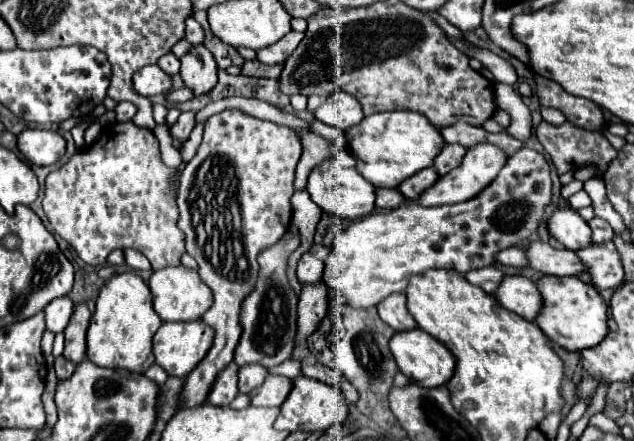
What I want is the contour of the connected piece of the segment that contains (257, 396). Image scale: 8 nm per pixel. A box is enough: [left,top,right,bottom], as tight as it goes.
[250,376,292,406]

